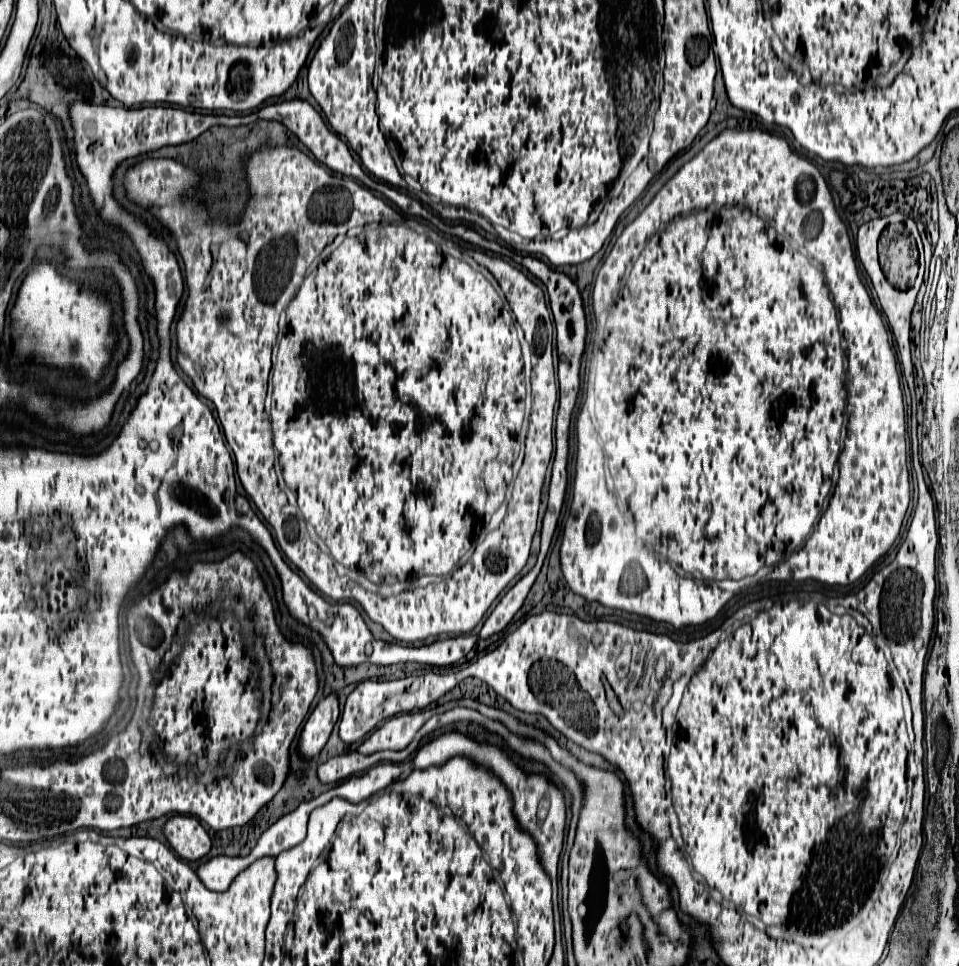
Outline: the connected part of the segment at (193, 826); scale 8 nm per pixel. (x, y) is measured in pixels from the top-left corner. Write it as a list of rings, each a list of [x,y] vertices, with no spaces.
[[[172,817],[164,827],[170,847],[186,861],[198,861],[212,849],[212,839],[194,817]]]

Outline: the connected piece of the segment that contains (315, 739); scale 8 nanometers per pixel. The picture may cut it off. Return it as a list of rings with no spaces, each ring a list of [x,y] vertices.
[[[330,693],[328,697],[324,697],[316,709],[312,711],[312,715],[308,717],[304,729],[302,729],[302,737],[300,737],[300,753],[306,759],[316,757],[322,747],[326,745],[336,721],[340,717],[340,701],[336,693]]]

